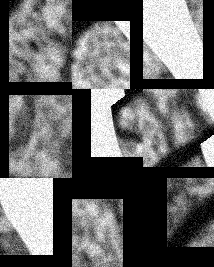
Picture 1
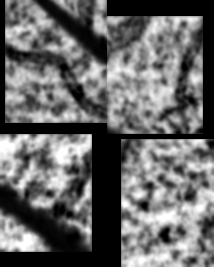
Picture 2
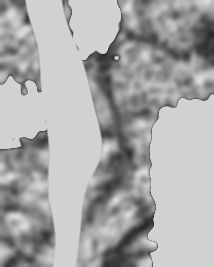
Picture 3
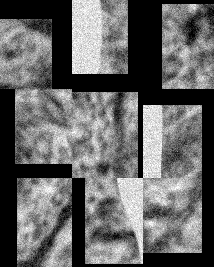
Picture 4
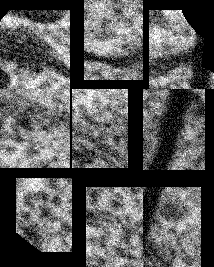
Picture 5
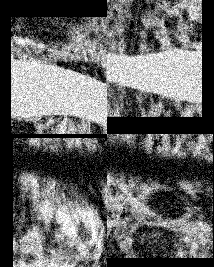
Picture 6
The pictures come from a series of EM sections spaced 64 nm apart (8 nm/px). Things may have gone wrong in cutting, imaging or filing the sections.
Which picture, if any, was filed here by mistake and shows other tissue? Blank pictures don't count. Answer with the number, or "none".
none

